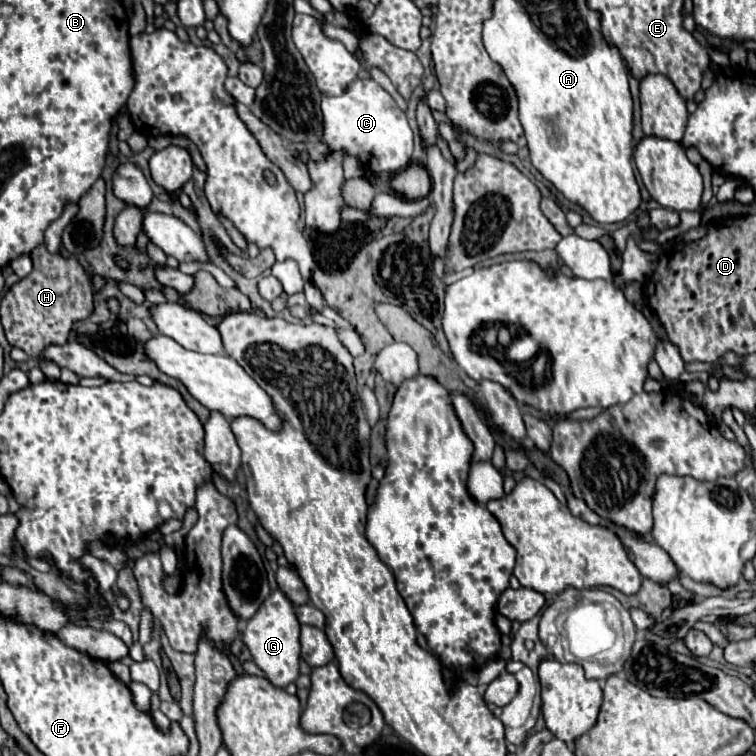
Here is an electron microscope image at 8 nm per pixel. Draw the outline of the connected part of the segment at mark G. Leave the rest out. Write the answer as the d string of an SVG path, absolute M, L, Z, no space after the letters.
M279 589L273 591L263 601L259 611L245 623L245 627L241 625L241 639L245 641L247 649L251 651L255 663L263 669L263 673L275 687L287 687L300 675L301 645L299 638L300 623L295 615L295 607Z

